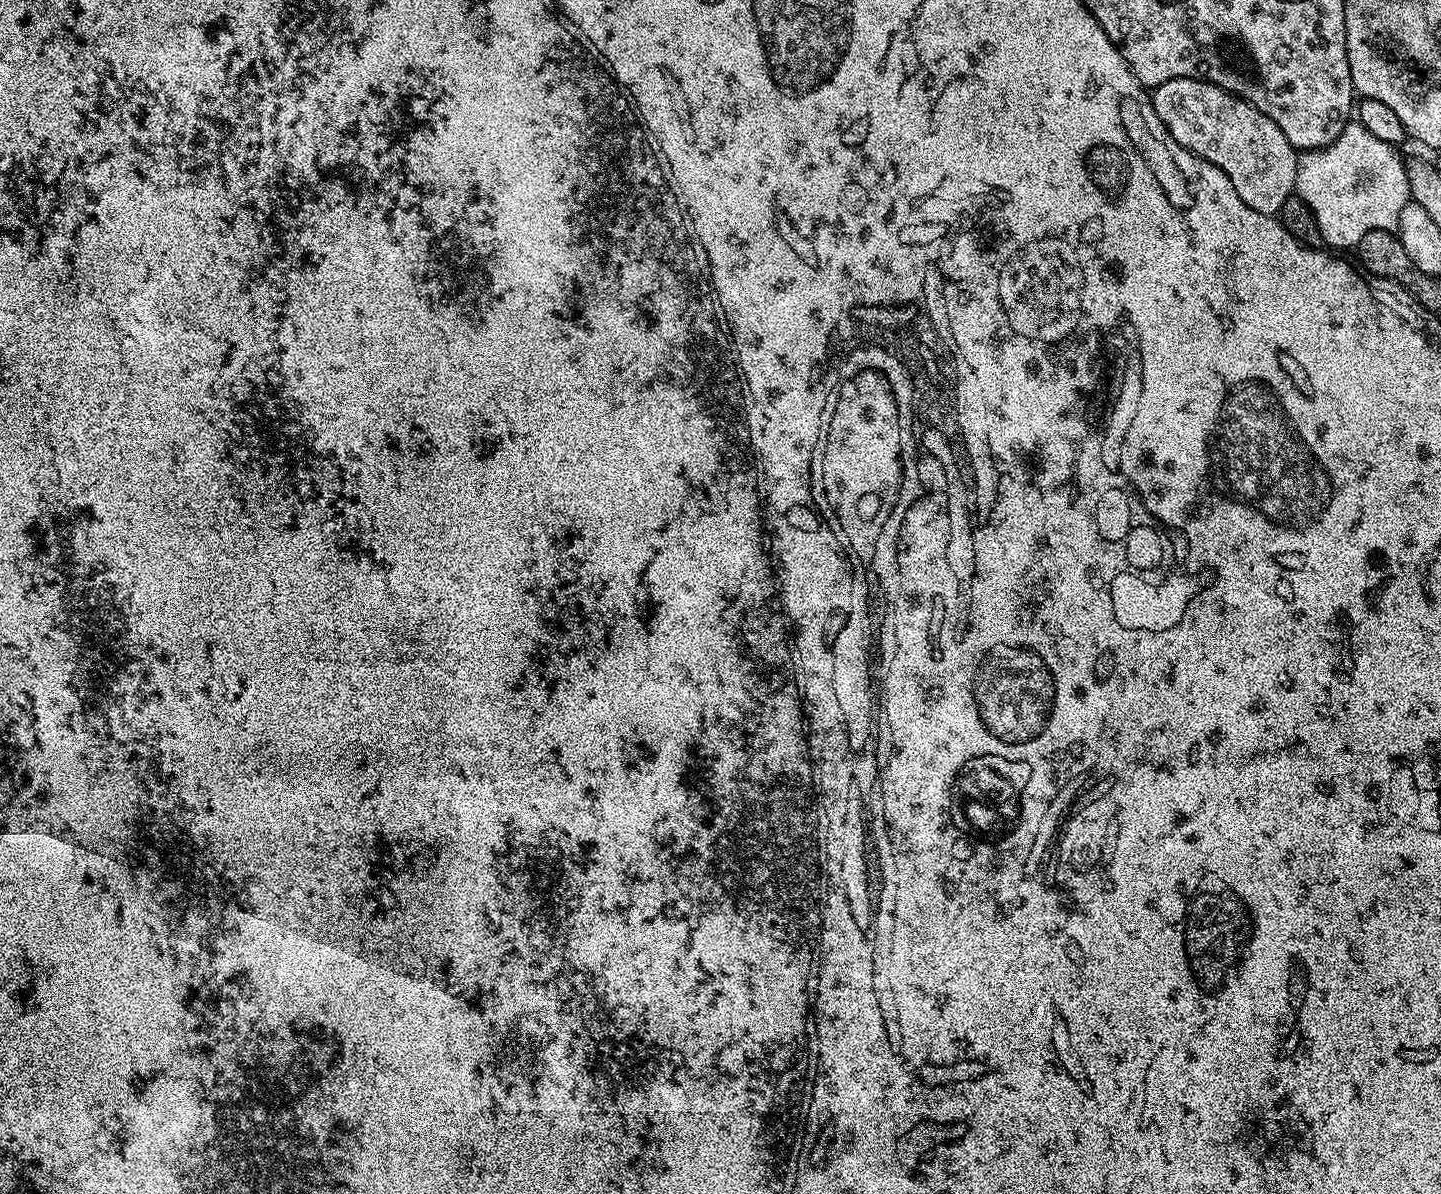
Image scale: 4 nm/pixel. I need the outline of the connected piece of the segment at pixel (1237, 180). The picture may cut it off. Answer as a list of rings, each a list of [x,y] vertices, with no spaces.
[[[1194,78],[1162,82],[1151,93],[1152,105],[1166,130],[1186,150],[1218,166],[1238,190],[1238,198],[1267,216],[1276,216],[1296,191],[1298,150],[1282,130],[1249,100],[1216,84]]]

